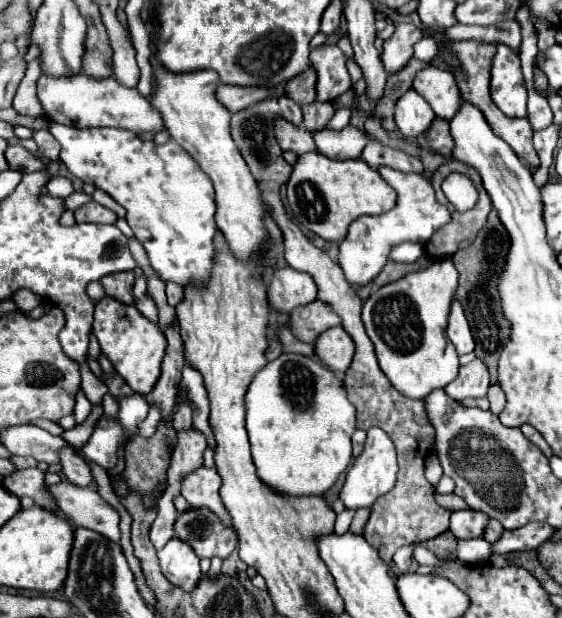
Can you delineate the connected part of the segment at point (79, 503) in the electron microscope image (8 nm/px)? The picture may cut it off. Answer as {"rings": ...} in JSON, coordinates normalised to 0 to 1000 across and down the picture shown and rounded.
{"rings":[[[107,780],[89,786],[107,825],[132,841],[135,851],[171,858],[199,877],[214,874],[214,832],[196,819],[167,786],[142,790],[125,780]]]}

